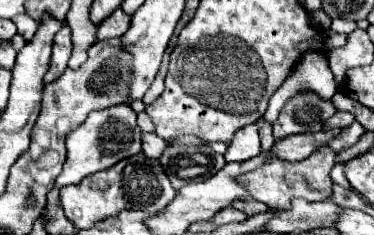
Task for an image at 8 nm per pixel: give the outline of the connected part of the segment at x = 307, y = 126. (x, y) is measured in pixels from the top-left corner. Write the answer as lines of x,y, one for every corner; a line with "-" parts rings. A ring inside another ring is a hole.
302,91
296,97
290,97
280,109
278,119
274,121
274,137
288,137
294,133
320,131
324,121
336,111
334,103
320,99
312,91

